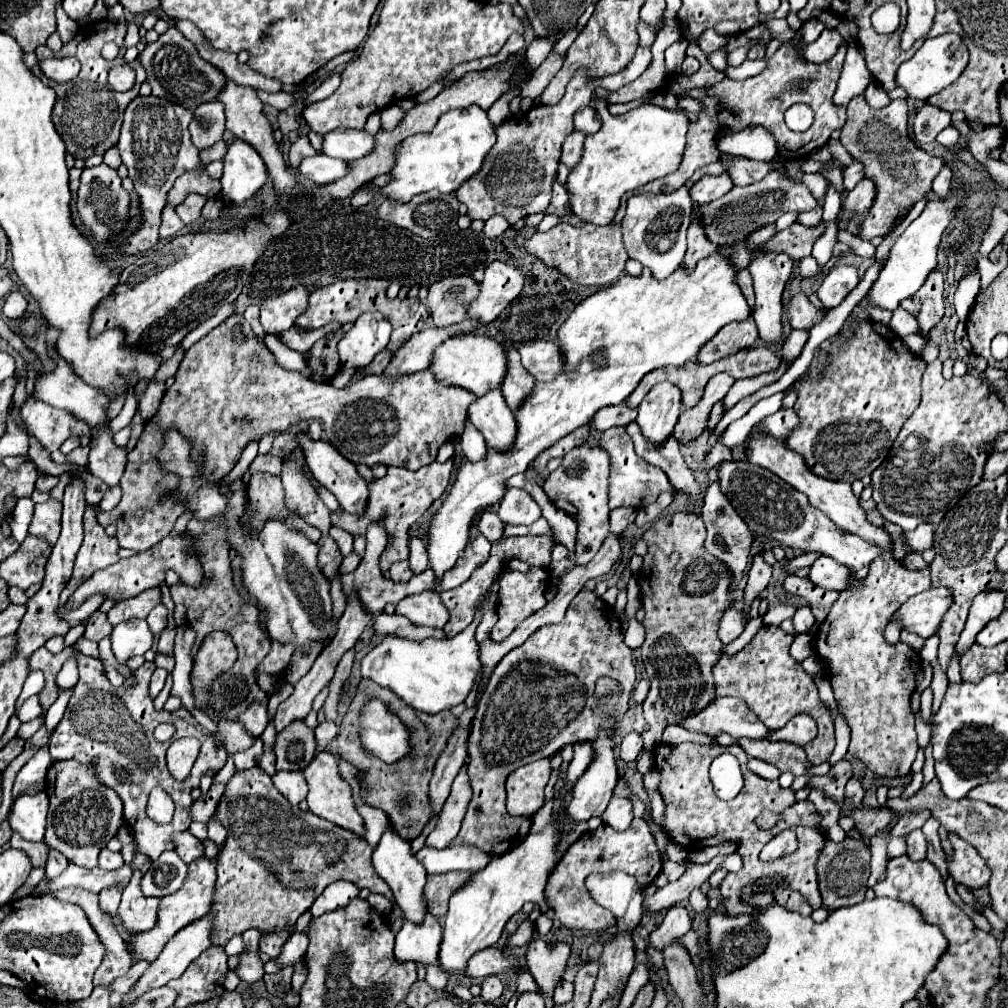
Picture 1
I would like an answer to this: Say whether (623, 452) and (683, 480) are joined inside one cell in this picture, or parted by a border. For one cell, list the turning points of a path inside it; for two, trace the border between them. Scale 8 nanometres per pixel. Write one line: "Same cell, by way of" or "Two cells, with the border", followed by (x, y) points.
Two cells, with the border (625, 426), (626, 433), (630, 436), (636, 453), (649, 464), (663, 469), (672, 485), (675, 485), (680, 493)

